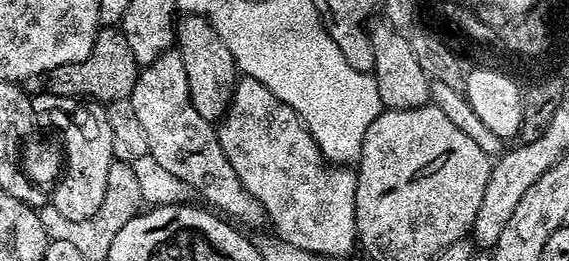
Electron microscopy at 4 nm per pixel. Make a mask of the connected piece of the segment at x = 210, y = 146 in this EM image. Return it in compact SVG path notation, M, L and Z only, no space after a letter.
M177 49L160 53L156 61L139 70L129 100L132 110L136 112L136 117L140 121L140 126L144 128L147 152L154 158L156 165L168 169L168 173L173 173L175 177L180 177L180 181L187 183L196 195L203 195L212 203L210 205L213 208L223 216L229 217L235 224L243 228L267 226L264 207L260 205L260 201L256 201L256 197L252 197L252 193L248 193L248 189L244 189L236 169L232 169L228 157L224 157L224 149L220 149L215 124L209 119L200 117L200 113L196 113L192 105L192 97L188 93L188 73L184 73L184 57Z

